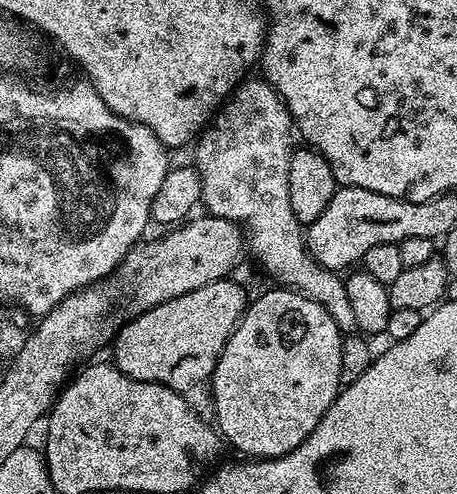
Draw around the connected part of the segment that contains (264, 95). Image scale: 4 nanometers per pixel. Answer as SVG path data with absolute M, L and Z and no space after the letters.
M248 78L243 82L240 82L239 86L228 96L228 99L224 102L223 106L216 112L214 119L211 123L208 124L208 127L200 134L198 140L198 147L196 144L193 159L195 162L195 170L199 174L201 180L201 195L202 195L202 204L207 205L208 211L214 218L225 219L231 222L236 222L244 226L248 241L247 247L251 251L254 257L257 259L258 263L282 286L288 288L295 288L299 291L300 294L306 296L308 299L317 301L331 317L333 321L337 322L337 327L340 332L343 334L356 334L358 332L358 327L354 320L353 309L350 308L348 289L346 287L346 282L344 278L334 271L329 271L325 269L320 263L316 262L312 258L310 252L307 250L305 243L305 237L303 234L302 226L299 220L296 218L295 214L292 211L292 205L289 203L289 165L291 164L291 153L293 150L293 144L291 144L291 135L290 131L293 131L293 120L290 116L290 112L286 108L286 104L282 99L279 98L279 95L276 94L274 88L266 80L257 78L251 79Z

